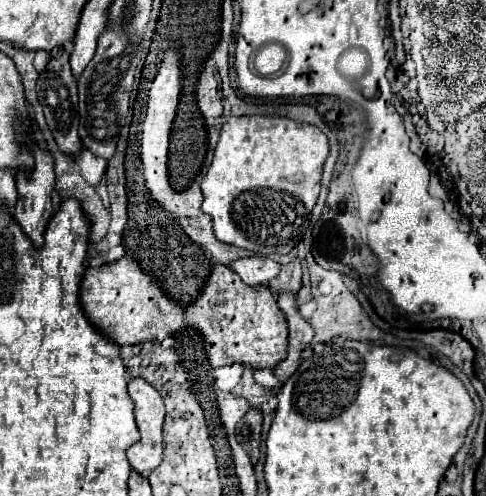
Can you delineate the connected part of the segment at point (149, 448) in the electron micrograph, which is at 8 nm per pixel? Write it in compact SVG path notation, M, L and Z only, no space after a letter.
M141 377L129 381L129 395L135 403L135 421L141 441L127 451L127 459L137 473L149 473L161 463L163 457L161 427L165 405L161 395Z

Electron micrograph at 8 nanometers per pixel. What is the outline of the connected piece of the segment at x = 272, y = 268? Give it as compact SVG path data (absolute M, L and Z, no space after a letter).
M245 257L231 263L231 269L247 283L247 285L267 285L269 279L277 277L281 265L269 257Z

